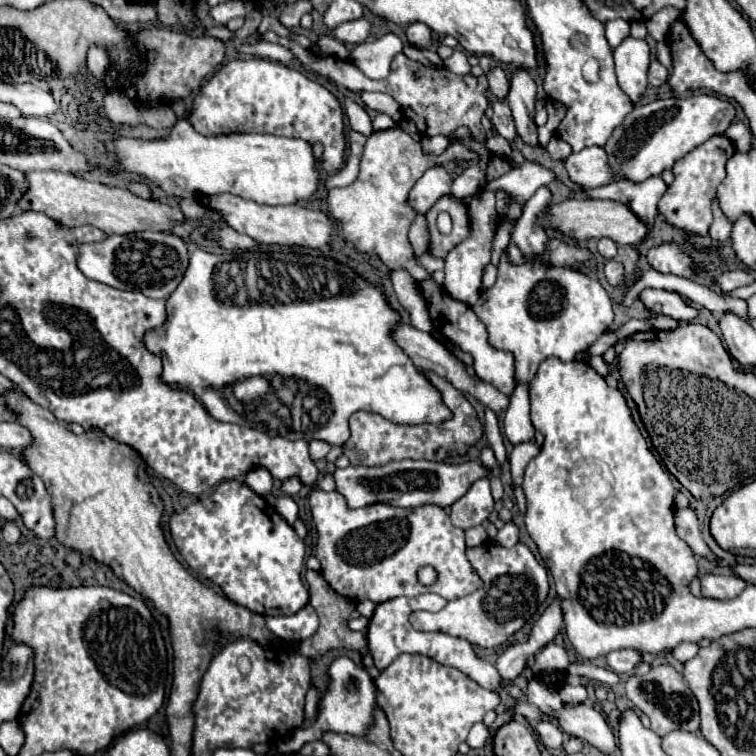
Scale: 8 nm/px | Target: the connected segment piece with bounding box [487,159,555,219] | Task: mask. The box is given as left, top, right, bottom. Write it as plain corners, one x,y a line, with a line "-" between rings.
525,159
519,167
513,167
503,177
487,183
487,189
491,191
505,191
511,197
511,205
507,211
509,219
517,219
523,203
543,185
549,185
555,181
555,173
535,161

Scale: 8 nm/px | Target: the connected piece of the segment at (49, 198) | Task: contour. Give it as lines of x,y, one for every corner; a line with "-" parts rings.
31,171
25,173
25,179
29,179
29,191
19,199
19,207
23,211
41,211
65,227
93,225
107,235
125,235
137,231
169,231
173,225
183,223
179,207
139,199
121,187
109,187
59,171

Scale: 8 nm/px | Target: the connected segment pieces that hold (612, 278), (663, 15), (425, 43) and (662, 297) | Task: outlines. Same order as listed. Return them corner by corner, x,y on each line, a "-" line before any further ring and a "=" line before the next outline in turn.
607,261
605,265
605,277
611,285
619,285
623,279
625,279
625,273
623,273
623,265
619,261
=
665,7
661,11
657,11
649,21
647,21
647,31
655,41
665,41
671,25
681,19
683,13
675,7
=
411,23
407,29
407,39
417,49
427,49
431,45
431,29
425,23
=
643,289
641,303
655,315
669,315
677,321
691,321
697,317
697,311
683,301
681,295
663,289

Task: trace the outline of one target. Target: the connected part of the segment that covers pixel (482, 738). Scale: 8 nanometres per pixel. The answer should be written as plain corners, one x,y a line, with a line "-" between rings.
477,723
477,725
473,725
473,727
471,727
471,731
469,731
467,745
469,745
471,749
479,749
479,747
483,747
483,745
485,745
487,735
489,735
489,729
487,729
483,723

